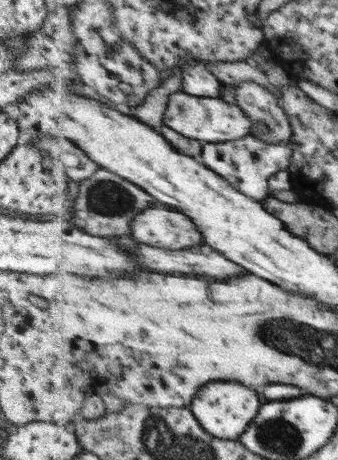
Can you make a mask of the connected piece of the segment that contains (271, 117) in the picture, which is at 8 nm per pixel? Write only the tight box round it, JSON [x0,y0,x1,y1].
[235,81,293,144]

